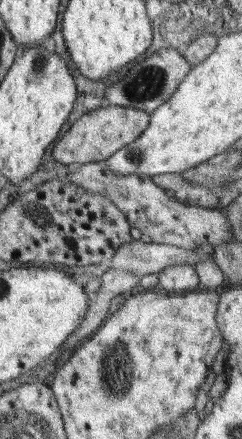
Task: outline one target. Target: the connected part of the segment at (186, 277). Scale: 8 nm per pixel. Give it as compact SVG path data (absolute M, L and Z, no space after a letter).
M189 264L171 265L158 274L158 290L167 293L194 291L200 283L198 272Z

